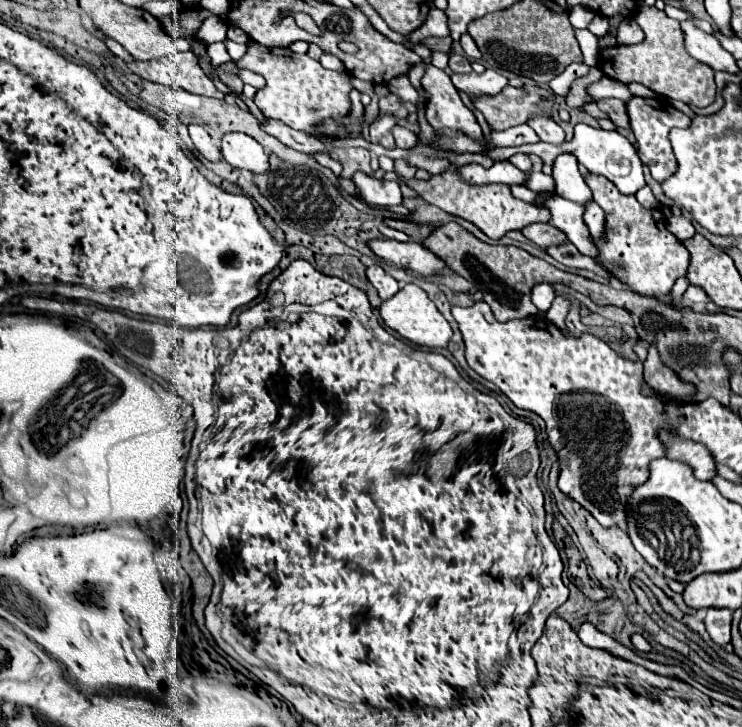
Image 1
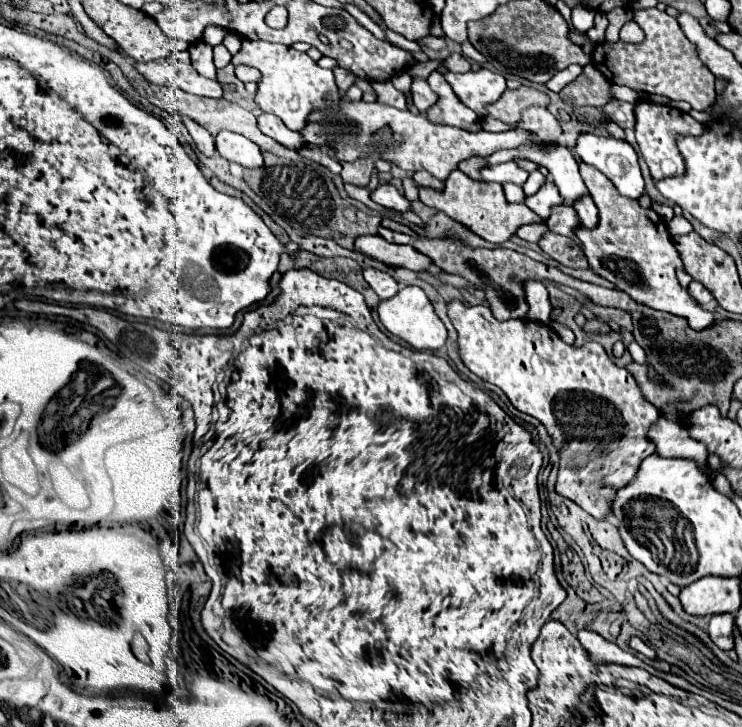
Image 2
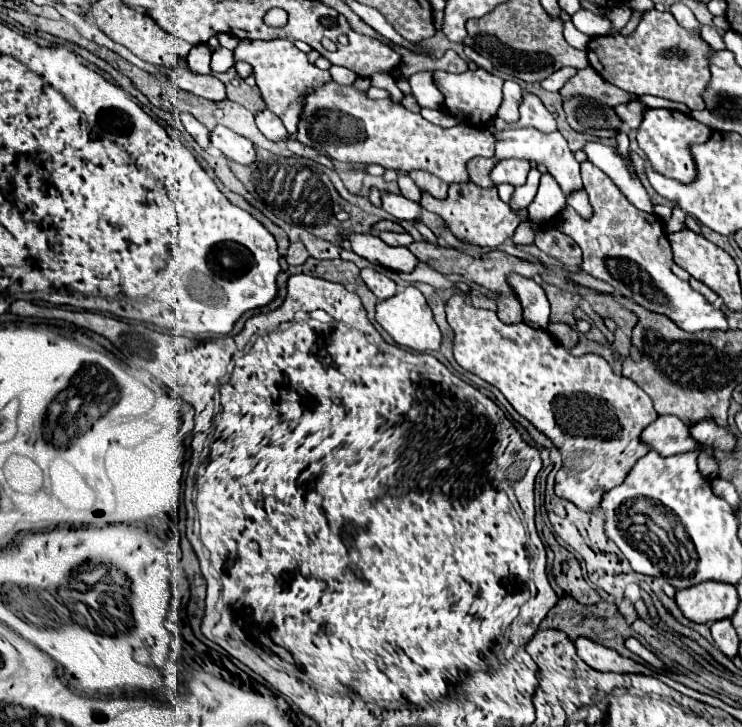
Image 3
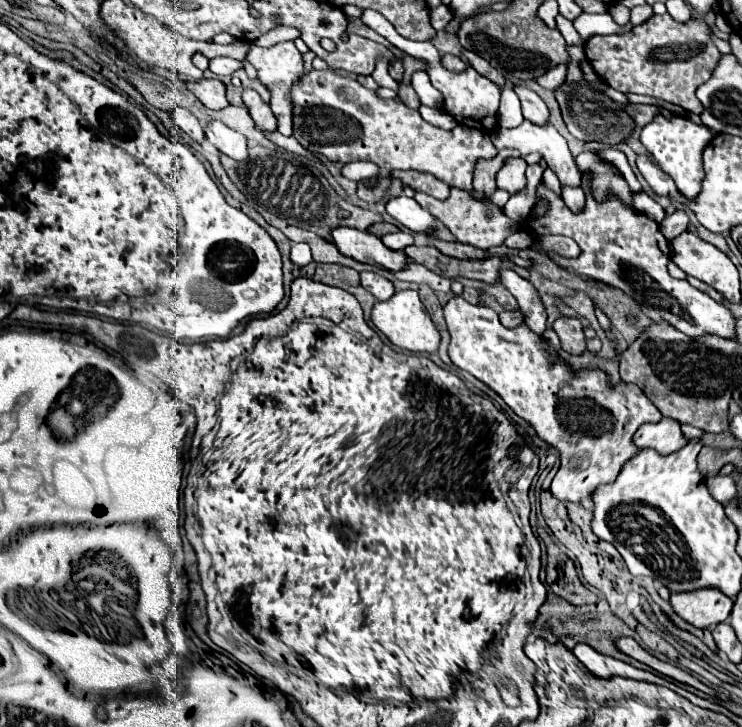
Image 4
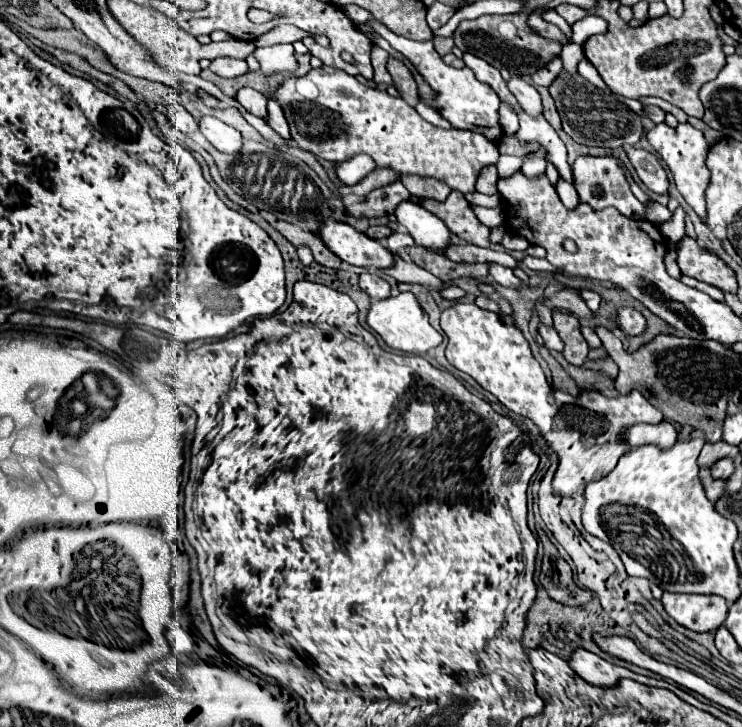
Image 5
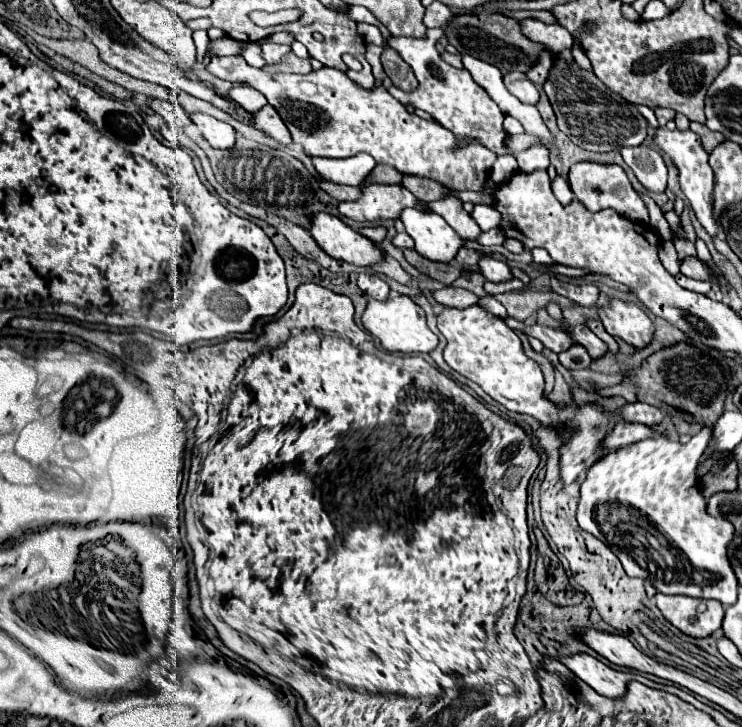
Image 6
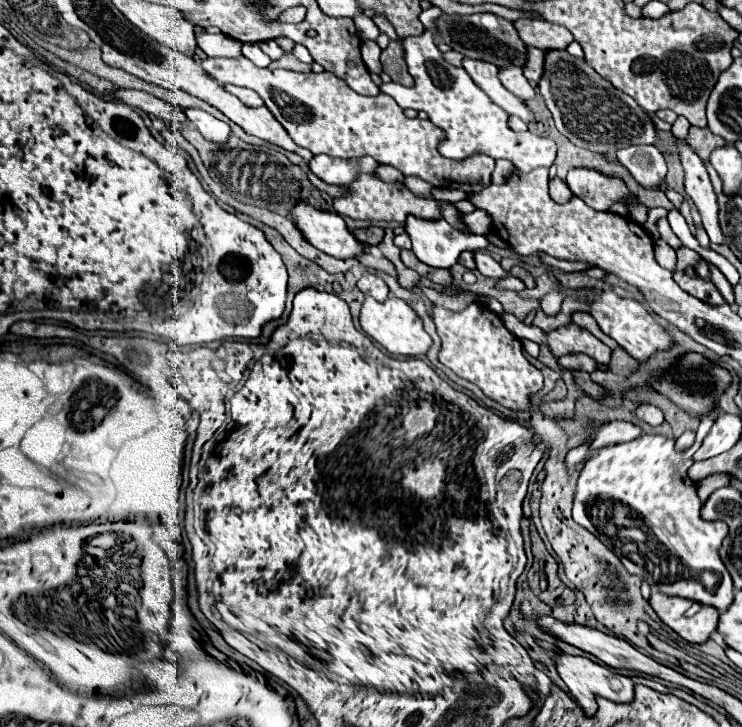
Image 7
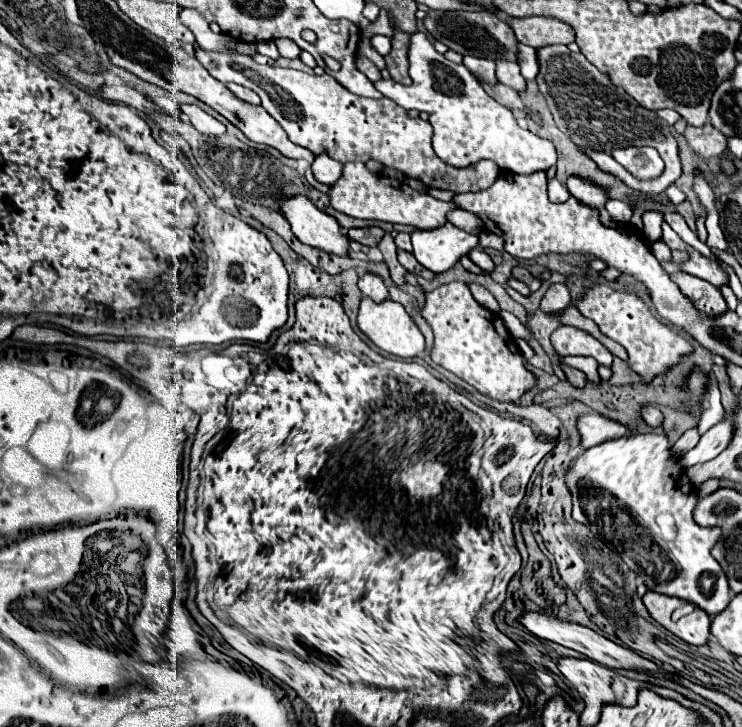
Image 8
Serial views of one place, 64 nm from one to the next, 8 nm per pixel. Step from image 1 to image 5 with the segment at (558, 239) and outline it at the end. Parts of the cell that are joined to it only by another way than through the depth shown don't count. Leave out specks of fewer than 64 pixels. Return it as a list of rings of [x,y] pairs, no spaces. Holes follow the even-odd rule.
[[[506,234],[506,236],[502,238],[502,246],[504,246],[506,250],[526,250],[530,244],[528,244],[528,240],[526,240],[524,236]]]

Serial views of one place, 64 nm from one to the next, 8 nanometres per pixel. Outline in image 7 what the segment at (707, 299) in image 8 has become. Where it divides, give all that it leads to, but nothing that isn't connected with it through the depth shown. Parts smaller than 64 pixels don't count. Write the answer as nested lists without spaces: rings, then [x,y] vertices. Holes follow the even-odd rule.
[[[674,272],[674,280],[678,286],[682,286],[684,292],[704,300],[704,302],[712,302],[712,304],[722,304],[724,298],[718,292],[718,288],[710,282],[710,280],[702,280],[702,278],[692,278],[684,272]]]

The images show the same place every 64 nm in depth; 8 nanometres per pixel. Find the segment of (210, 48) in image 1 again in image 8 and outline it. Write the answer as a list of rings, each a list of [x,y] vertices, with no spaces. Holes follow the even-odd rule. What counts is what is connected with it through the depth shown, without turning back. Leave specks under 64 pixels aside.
[[[196,50],[200,64],[220,82],[236,82],[252,88],[260,98],[264,110],[286,130],[294,144],[308,148],[312,154],[328,154],[330,158],[346,162],[376,160],[388,168],[400,170],[408,178],[422,180],[428,188],[442,188],[452,192],[478,192],[492,186],[498,176],[498,166],[492,160],[480,160],[466,168],[446,166],[432,148],[432,126],[422,118],[408,118],[406,110],[394,100],[362,98],[346,90],[330,74],[304,74],[300,70],[260,66],[244,54],[214,54]]]

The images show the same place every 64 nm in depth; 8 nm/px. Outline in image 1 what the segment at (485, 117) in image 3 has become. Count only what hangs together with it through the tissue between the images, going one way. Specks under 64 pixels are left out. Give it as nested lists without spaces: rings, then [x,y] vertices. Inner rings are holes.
[[[486,70],[484,74],[452,74],[452,82],[458,90],[464,90],[468,96],[480,96],[498,94],[508,84],[508,78],[498,74],[496,70]]]

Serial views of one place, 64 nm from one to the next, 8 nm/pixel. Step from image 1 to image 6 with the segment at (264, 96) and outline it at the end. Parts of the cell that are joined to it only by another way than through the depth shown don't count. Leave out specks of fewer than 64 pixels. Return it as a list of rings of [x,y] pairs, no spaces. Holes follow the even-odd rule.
[[[262,44],[262,58],[267,65],[280,64],[284,56],[290,52],[290,46],[280,46],[280,44]],[[264,106],[258,114],[254,114],[254,118],[256,118],[256,128],[258,130],[262,130],[262,132],[266,132],[266,134],[270,134],[274,140],[278,140],[280,144],[290,144],[292,142],[292,138],[290,138],[290,132],[288,132],[288,128],[284,126],[284,122],[280,120],[280,114],[272,108],[272,106]]]

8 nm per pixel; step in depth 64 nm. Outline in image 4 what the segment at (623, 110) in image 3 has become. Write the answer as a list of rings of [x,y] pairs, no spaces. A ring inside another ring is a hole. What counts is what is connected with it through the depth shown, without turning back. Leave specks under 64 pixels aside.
[[[624,104],[624,110],[630,114],[630,118],[634,118],[634,124],[638,128],[646,126],[652,120],[652,114],[658,114],[656,106],[648,106],[648,104]]]

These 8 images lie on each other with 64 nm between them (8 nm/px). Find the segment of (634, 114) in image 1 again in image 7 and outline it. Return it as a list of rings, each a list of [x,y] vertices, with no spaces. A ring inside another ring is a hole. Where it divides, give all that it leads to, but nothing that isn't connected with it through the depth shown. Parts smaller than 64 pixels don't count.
[[[676,140],[676,148],[680,152],[680,162],[684,168],[684,190],[696,204],[704,230],[710,236],[710,242],[720,244],[722,232],[718,226],[718,202],[716,202],[716,192],[712,188],[706,164],[690,148],[690,144],[686,140]]]

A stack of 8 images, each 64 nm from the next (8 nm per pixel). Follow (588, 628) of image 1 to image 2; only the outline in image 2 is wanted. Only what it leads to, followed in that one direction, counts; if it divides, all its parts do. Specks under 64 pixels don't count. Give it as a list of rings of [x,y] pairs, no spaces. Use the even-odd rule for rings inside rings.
[[[580,630],[578,640],[592,654],[592,658],[596,658],[596,662],[620,662],[624,666],[640,666],[642,668],[640,658],[624,652],[620,646],[616,646],[614,642],[608,642],[606,638],[602,638],[600,634],[596,634],[592,630]]]

